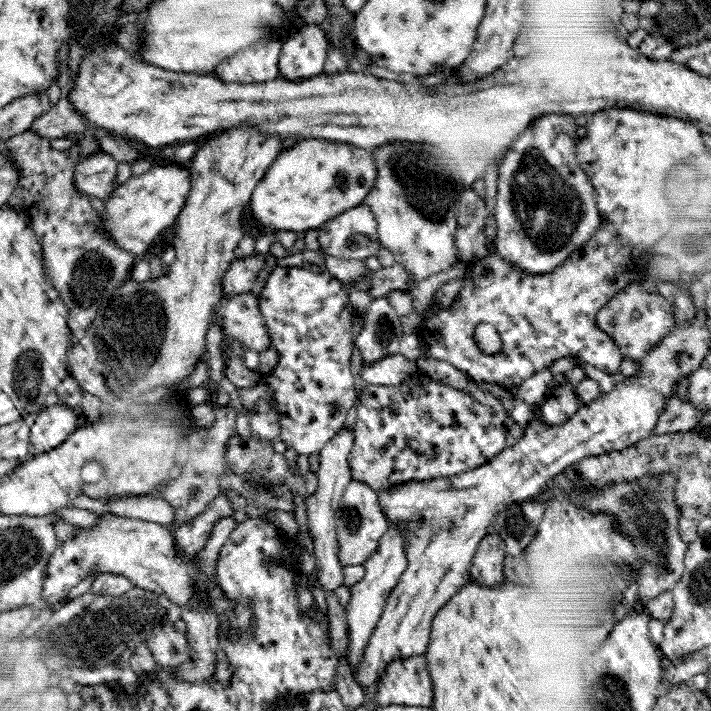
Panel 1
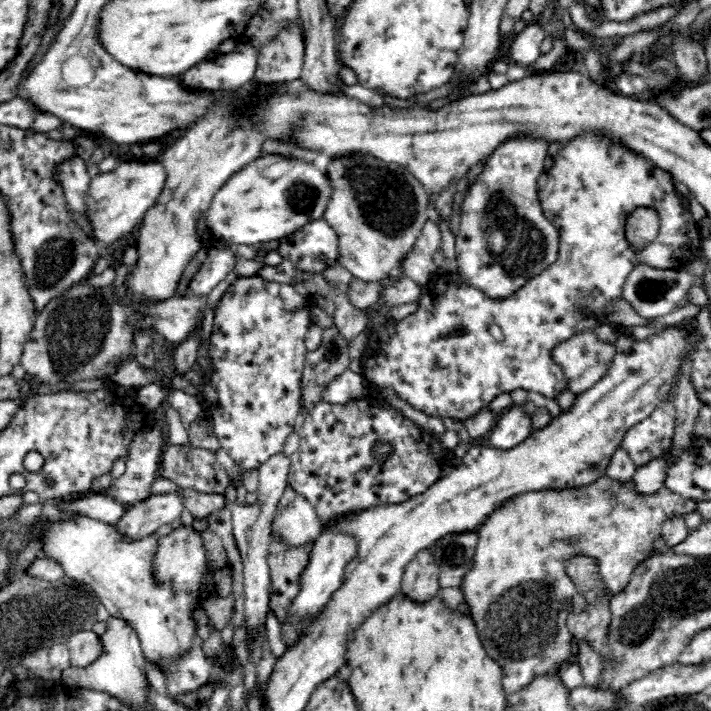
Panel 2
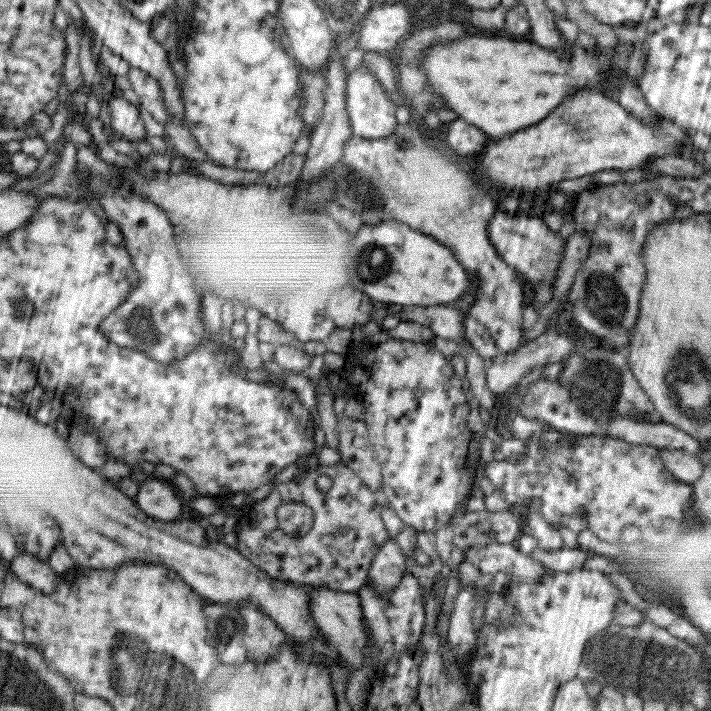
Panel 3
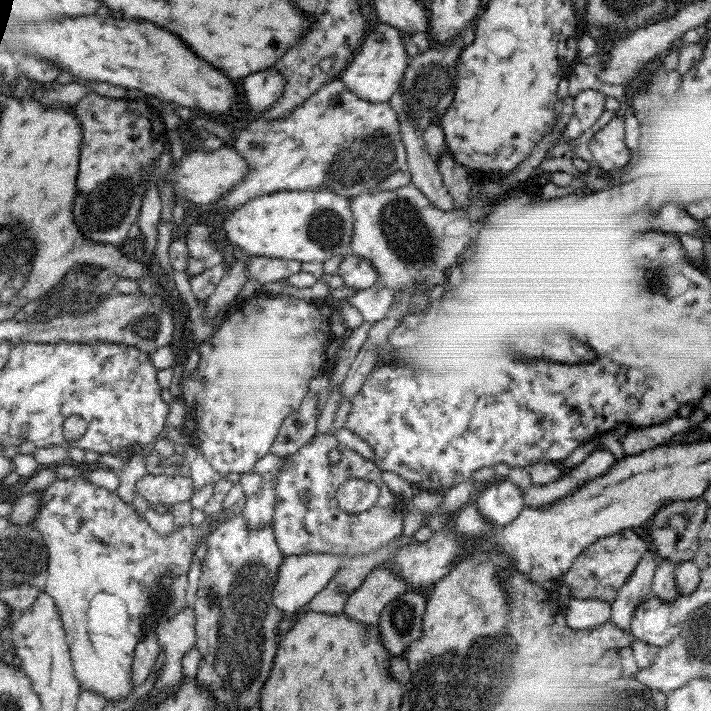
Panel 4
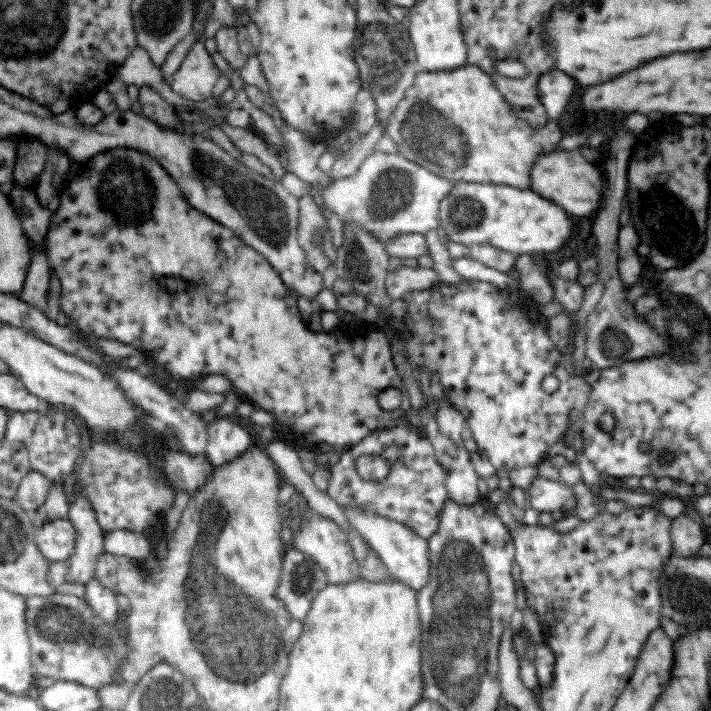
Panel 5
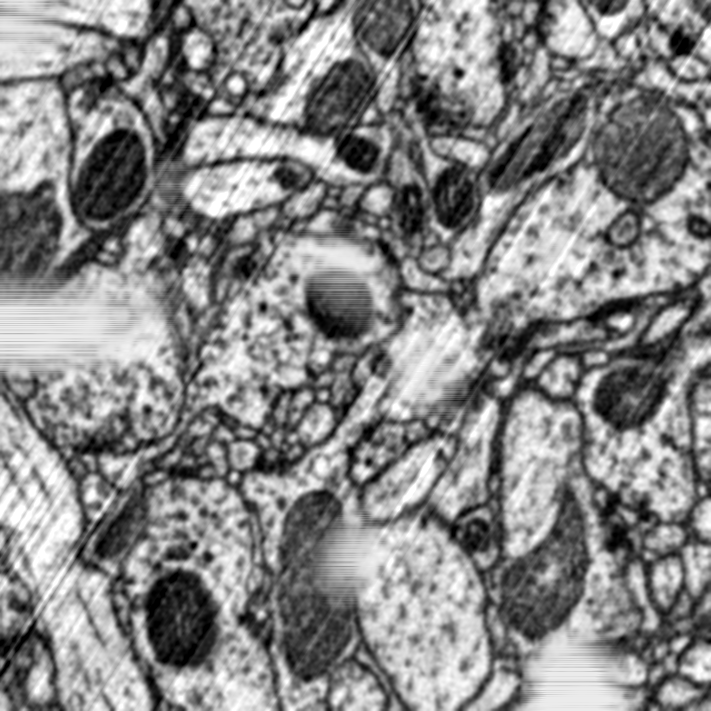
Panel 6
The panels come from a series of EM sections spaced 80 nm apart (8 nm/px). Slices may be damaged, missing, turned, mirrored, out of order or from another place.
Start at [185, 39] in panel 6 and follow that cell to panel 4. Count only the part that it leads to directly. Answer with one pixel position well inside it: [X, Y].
[263, 91]

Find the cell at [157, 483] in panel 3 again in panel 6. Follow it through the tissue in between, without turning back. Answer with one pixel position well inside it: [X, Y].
[560, 381]

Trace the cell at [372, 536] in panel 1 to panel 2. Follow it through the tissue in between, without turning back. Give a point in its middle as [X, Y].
[296, 524]

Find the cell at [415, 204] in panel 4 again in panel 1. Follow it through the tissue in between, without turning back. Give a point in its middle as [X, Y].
[416, 199]

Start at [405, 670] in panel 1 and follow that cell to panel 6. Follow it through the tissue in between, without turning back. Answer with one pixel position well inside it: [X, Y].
[356, 700]

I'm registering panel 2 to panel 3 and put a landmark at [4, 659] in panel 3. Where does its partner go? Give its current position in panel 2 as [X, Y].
[681, 572]

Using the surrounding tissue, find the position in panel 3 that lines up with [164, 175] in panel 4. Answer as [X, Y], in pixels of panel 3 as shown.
[552, 248]

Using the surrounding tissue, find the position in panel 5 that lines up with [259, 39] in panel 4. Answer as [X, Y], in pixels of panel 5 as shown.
[562, 41]

